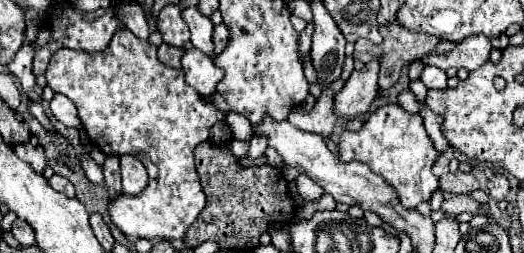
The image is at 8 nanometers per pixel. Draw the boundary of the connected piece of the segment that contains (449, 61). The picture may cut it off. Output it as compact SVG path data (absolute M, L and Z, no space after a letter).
M471 35L471 37L465 37L453 51L445 55L427 55L423 57L423 61L425 65L435 65L443 71L447 71L449 67L455 67L455 61L457 61L457 67L475 71L489 61L489 51L491 51L491 41L485 35Z

